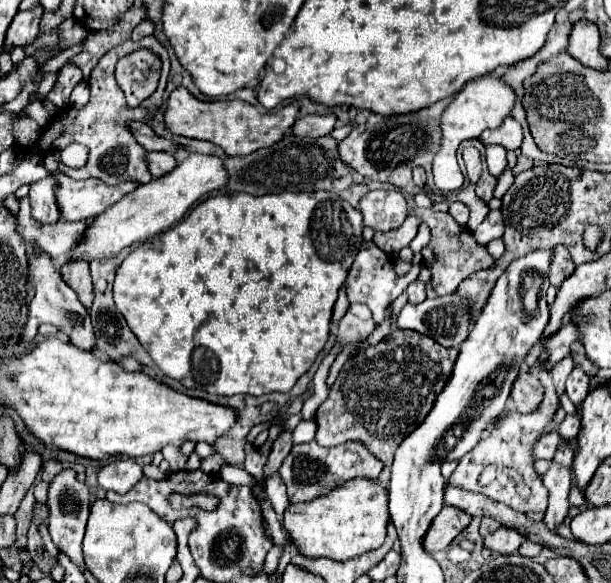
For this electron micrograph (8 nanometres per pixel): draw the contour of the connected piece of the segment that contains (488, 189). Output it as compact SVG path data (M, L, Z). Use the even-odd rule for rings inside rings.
M484 167L482 169L482 177L478 179L478 189L476 189L476 195L484 201L484 203L488 203L490 199L492 199L492 191L494 191L494 187L496 187L496 179L488 173L488 169Z

